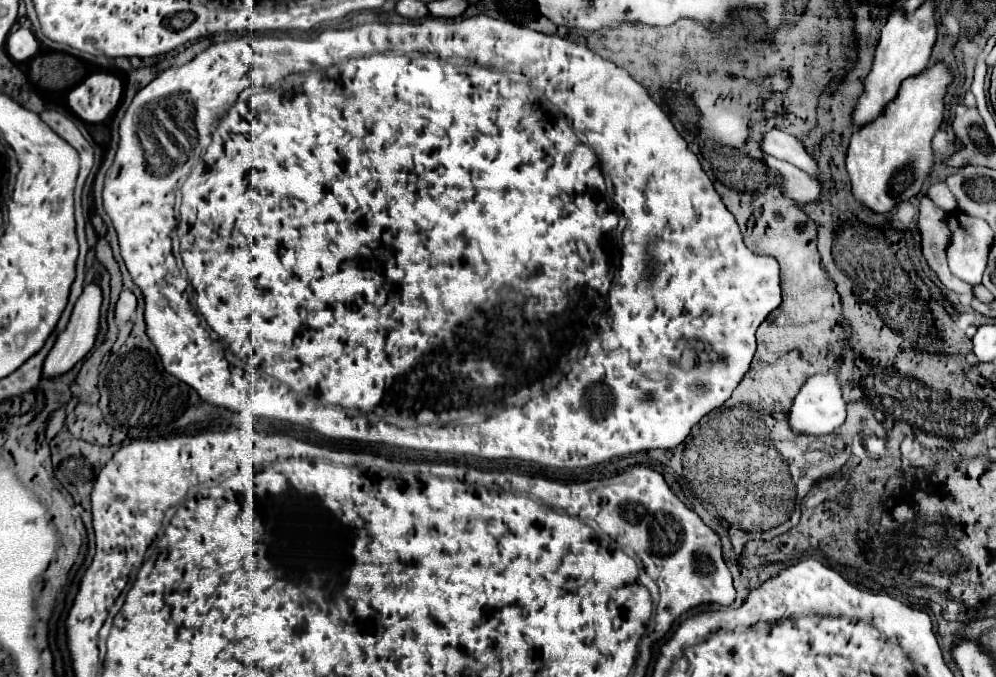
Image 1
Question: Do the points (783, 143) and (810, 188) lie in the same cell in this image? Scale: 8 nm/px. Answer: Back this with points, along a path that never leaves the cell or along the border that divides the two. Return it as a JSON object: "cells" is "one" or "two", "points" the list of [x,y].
{"cells":"two","points":[[765,154],[780,159],[780,161],[791,163],[813,177]]}

